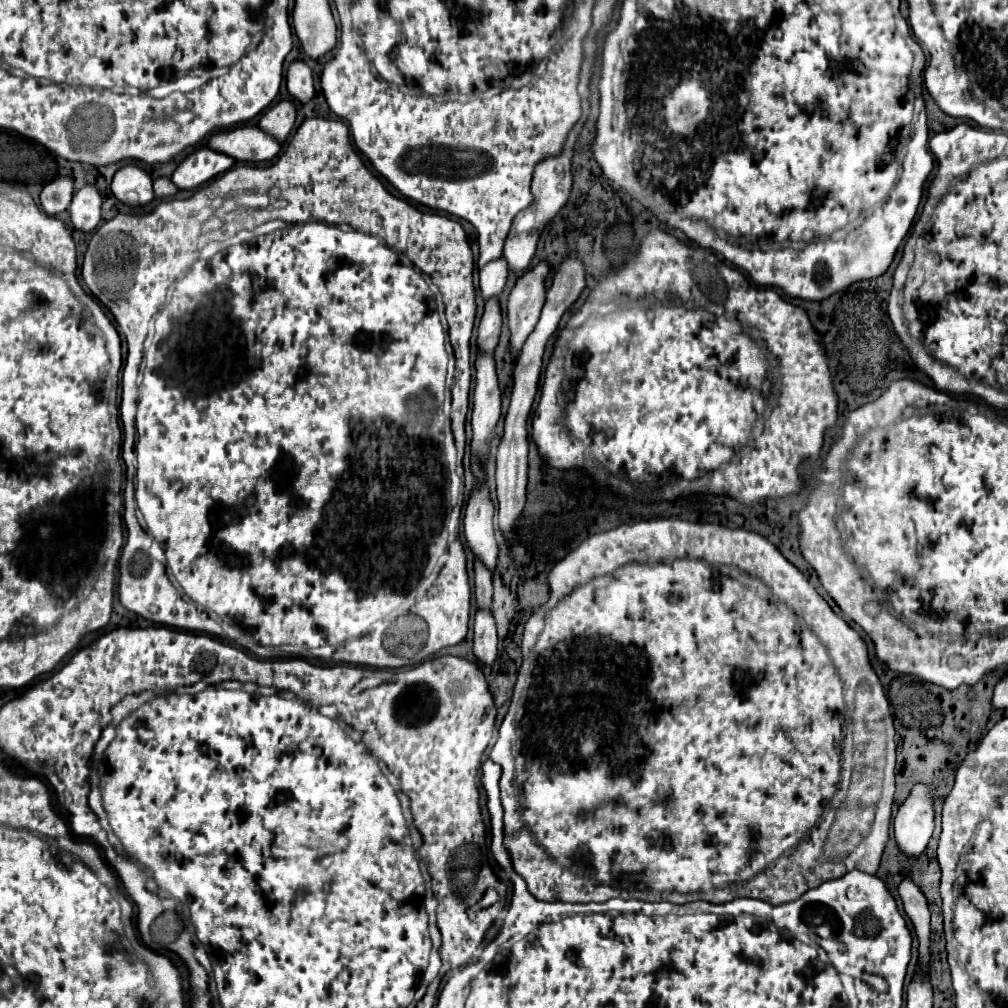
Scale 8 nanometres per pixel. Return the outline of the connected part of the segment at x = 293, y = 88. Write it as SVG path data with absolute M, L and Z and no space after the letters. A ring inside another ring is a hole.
M292 62L286 72L286 86L294 100L306 104L314 98L314 86L312 86L312 72L304 62Z

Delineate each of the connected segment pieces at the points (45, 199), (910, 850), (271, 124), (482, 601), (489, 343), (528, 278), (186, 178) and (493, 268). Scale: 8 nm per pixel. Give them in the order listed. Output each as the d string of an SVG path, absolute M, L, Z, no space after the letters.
M68 178L50 182L48 186L44 186L44 190L40 194L40 204L42 204L44 212L50 216L64 212L68 208L70 200L72 200L72 180L68 180Z
M916 784L906 802L898 808L894 818L894 842L900 854L918 858L926 850L934 830L932 802L934 798L928 788L924 784Z
M282 100L282 102L270 106L262 114L258 126L260 126L260 130L264 128L266 134L274 136L280 144L284 144L286 138L290 136L292 128L294 128L294 120L296 120L296 108L294 108L294 104L290 100Z
M474 562L474 572L476 572L476 604L480 610L490 610L492 608L492 578L490 572L484 568L484 564Z
M498 298L490 300L484 308L484 314L480 318L478 326L478 338L476 338L476 348L482 354L492 354L502 330L502 314L500 314L500 304Z
M540 262L532 270L524 272L524 276L518 278L514 290L510 292L508 304L506 304L506 320L510 328L510 356L516 362L522 344L526 342L528 334L534 330L540 310L544 306L546 296L546 274L550 272L548 262Z
M200 148L192 156L188 156L172 174L172 182L178 190L192 190L214 176L230 170L234 160L230 156L218 154L210 148Z
M504 258L494 260L492 264L486 264L480 270L480 294L486 300L498 296L506 284L506 276L508 276L508 268L504 264Z

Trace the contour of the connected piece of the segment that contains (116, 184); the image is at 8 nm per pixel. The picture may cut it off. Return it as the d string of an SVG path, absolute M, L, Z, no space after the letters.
M124 166L114 174L110 186L114 198L130 208L142 208L152 202L152 180L150 176L138 166Z

